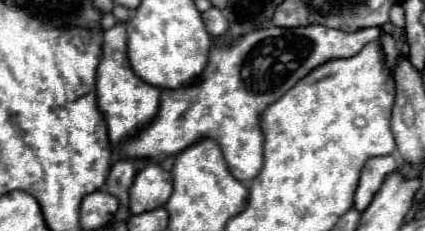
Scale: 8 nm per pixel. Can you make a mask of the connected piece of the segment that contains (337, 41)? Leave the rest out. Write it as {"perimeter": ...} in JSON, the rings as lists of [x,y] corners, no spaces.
{"perimeter":[[[305,25],[299,29],[267,27],[239,37],[233,45],[221,45],[211,51],[203,75],[193,85],[161,91],[157,117],[135,137],[121,143],[119,155],[163,161],[195,143],[201,135],[213,135],[221,145],[233,177],[249,183],[263,167],[261,113],[309,71],[329,59],[353,57],[365,43],[379,41],[379,33],[381,27],[359,29],[353,33],[327,29],[325,25]]]}

